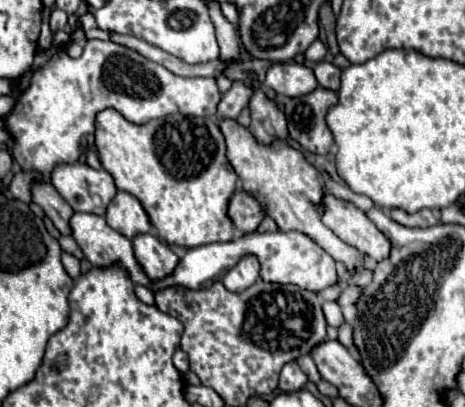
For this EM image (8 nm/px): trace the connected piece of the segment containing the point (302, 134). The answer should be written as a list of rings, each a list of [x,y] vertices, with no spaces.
[[[314,89],[304,97],[282,97],[286,105],[286,121],[288,133],[294,141],[298,141],[304,149],[312,153],[326,155],[334,143],[330,129],[326,127],[326,113],[332,105],[338,103],[338,93],[330,89]]]

